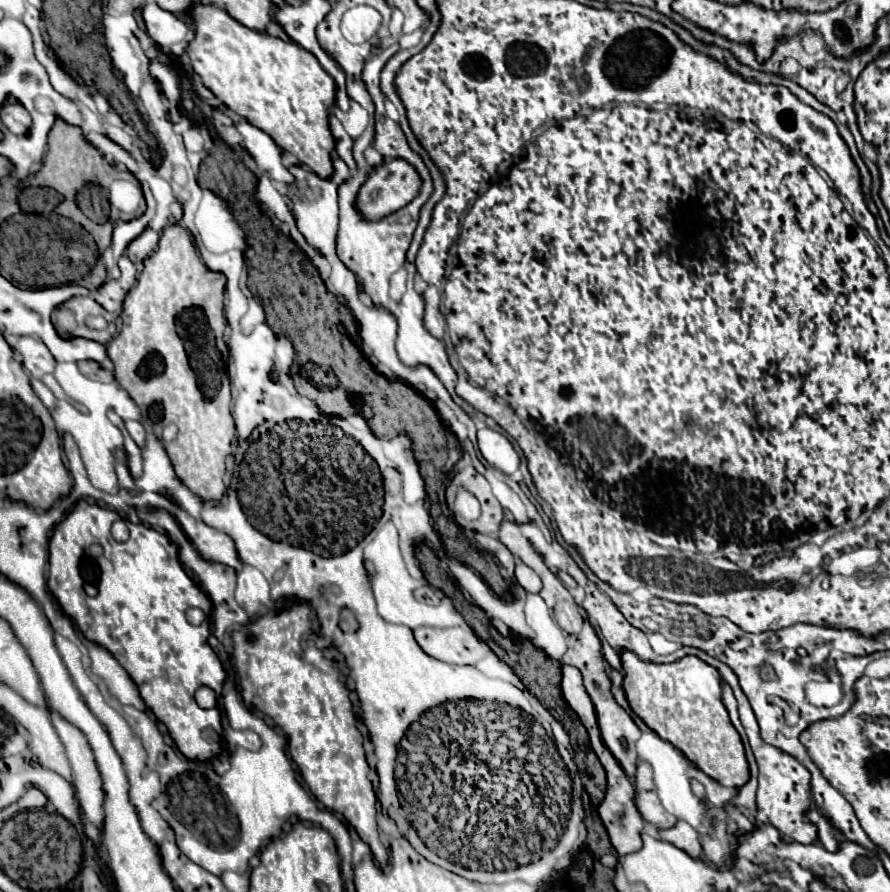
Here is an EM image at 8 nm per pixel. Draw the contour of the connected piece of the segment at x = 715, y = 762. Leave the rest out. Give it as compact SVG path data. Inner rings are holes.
M630 651L622 653L622 667L624 667L624 691L630 701L630 707L650 729L654 729L662 739L674 743L688 757L688 761L692 761L700 771L704 771L720 785L738 789L748 781L750 769L744 755L744 745L734 725L730 723L728 711L722 703L722 681L718 669L706 665L698 657L684 657L676 663L666 663L666 665L646 663L634 657L634 653Z

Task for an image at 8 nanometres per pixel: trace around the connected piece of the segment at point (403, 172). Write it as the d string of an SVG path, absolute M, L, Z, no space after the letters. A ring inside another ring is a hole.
M406 161L382 163L382 165L374 167L374 171L368 175L364 185L360 187L358 197L356 197L356 211L368 221L378 221L378 219L402 209L404 205L408 205L418 195L420 185L422 185L422 181L410 163L406 163Z

